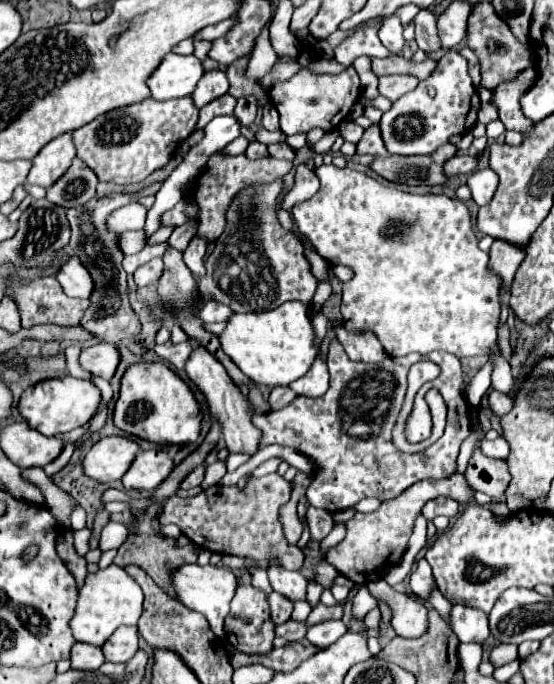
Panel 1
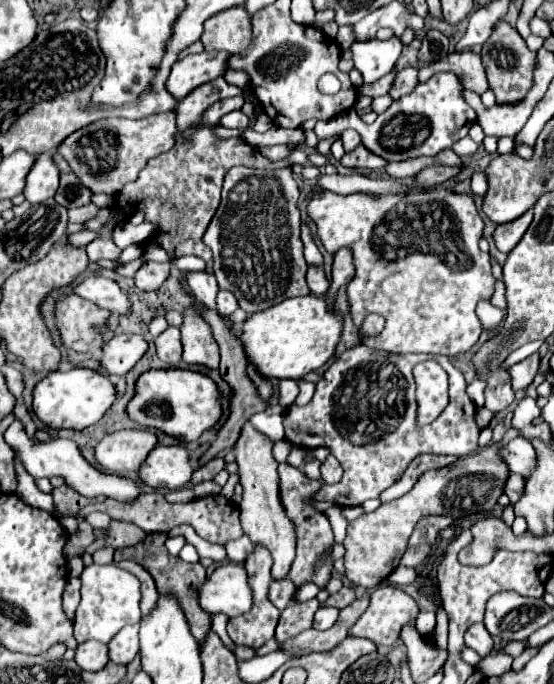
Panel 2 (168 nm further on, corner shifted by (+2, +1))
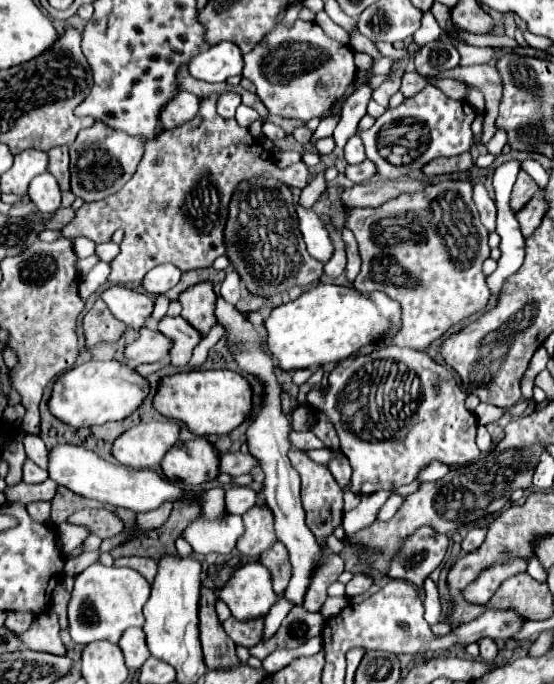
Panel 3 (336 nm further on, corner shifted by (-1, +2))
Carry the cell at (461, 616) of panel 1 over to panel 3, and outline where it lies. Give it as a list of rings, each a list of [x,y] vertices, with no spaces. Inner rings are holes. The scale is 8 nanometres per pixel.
[[[483,637],[477,643],[479,643],[479,649],[481,649],[481,659],[485,663],[495,661],[495,657],[497,657],[497,645],[495,645],[495,641],[489,639],[489,637]]]

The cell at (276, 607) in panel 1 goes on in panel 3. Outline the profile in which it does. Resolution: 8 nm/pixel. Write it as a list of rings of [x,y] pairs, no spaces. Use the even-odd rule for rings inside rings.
[[[275,543],[275,547],[271,547],[271,551],[267,551],[267,555],[261,555],[259,559],[271,573],[271,583],[273,583],[273,591],[283,597],[289,579],[291,579],[291,563],[289,563],[289,555],[287,549],[283,547],[283,543]]]

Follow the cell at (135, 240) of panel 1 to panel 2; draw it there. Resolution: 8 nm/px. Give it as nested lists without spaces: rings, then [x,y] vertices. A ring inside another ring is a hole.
[[[92,240],[88,246],[86,246],[86,252],[88,252],[88,258],[92,262],[100,260],[100,258],[108,258],[108,260],[116,260],[120,256],[120,250],[118,246],[112,242],[112,240]]]

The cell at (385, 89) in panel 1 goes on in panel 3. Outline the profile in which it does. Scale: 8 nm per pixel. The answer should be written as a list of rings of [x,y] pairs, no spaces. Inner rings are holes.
[[[407,71],[405,75],[403,75],[403,79],[401,79],[401,93],[405,95],[405,97],[413,97],[419,89],[423,89],[427,85],[427,79],[425,77],[421,77],[417,71]]]

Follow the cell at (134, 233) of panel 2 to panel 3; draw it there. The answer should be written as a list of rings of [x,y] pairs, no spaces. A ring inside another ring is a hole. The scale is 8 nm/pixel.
[[[113,241],[103,243],[103,245],[97,245],[95,253],[99,255],[99,259],[101,259],[101,261],[113,261],[113,259],[115,259],[115,255],[119,253],[119,245],[117,245],[117,243],[113,243]]]

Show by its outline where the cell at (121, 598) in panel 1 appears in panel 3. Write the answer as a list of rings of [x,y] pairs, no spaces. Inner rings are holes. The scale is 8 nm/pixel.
[[[95,563],[75,577],[69,601],[69,635],[75,643],[87,645],[99,639],[117,643],[125,629],[143,625],[143,605],[149,599],[149,583],[135,569],[117,569]]]

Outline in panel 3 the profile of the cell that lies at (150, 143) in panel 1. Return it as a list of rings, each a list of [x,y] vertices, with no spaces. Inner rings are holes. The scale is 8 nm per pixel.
[[[97,121],[93,127],[79,131],[75,143],[69,147],[71,155],[71,191],[75,197],[81,197],[83,201],[99,201],[107,195],[113,195],[119,191],[137,171],[137,165],[143,157],[145,149],[143,137],[127,135],[125,131],[113,129],[103,121]]]

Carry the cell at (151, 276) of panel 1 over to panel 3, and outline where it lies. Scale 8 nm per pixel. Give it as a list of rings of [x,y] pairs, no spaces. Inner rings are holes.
[[[161,263],[151,271],[147,271],[147,275],[143,277],[143,287],[153,295],[161,295],[161,293],[167,293],[171,287],[175,287],[179,277],[181,277],[181,271],[175,265]]]

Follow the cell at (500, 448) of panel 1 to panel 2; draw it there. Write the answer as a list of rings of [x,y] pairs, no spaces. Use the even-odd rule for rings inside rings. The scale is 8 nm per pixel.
[[[514,438],[500,454],[510,470],[522,474],[524,478],[532,474],[532,468],[536,468],[536,450],[526,438]]]

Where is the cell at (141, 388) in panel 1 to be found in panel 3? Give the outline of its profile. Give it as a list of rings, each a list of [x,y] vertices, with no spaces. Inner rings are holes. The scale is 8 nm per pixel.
[[[183,371],[159,381],[153,407],[163,417],[183,423],[195,435],[225,435],[239,427],[249,415],[251,387],[239,373],[233,371]]]

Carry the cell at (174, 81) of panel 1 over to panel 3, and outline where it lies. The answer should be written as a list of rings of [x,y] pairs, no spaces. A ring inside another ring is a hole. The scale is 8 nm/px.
[[[231,41],[211,45],[189,61],[191,77],[207,83],[223,83],[231,75],[241,75],[241,69],[243,53]]]

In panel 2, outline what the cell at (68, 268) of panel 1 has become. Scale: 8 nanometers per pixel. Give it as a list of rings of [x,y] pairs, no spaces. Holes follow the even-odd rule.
[[[90,276],[84,282],[80,282],[76,288],[76,294],[94,302],[100,308],[106,308],[110,312],[116,314],[128,314],[130,312],[130,298],[126,292],[120,292],[120,286],[110,280],[110,278],[102,278],[102,276]]]

